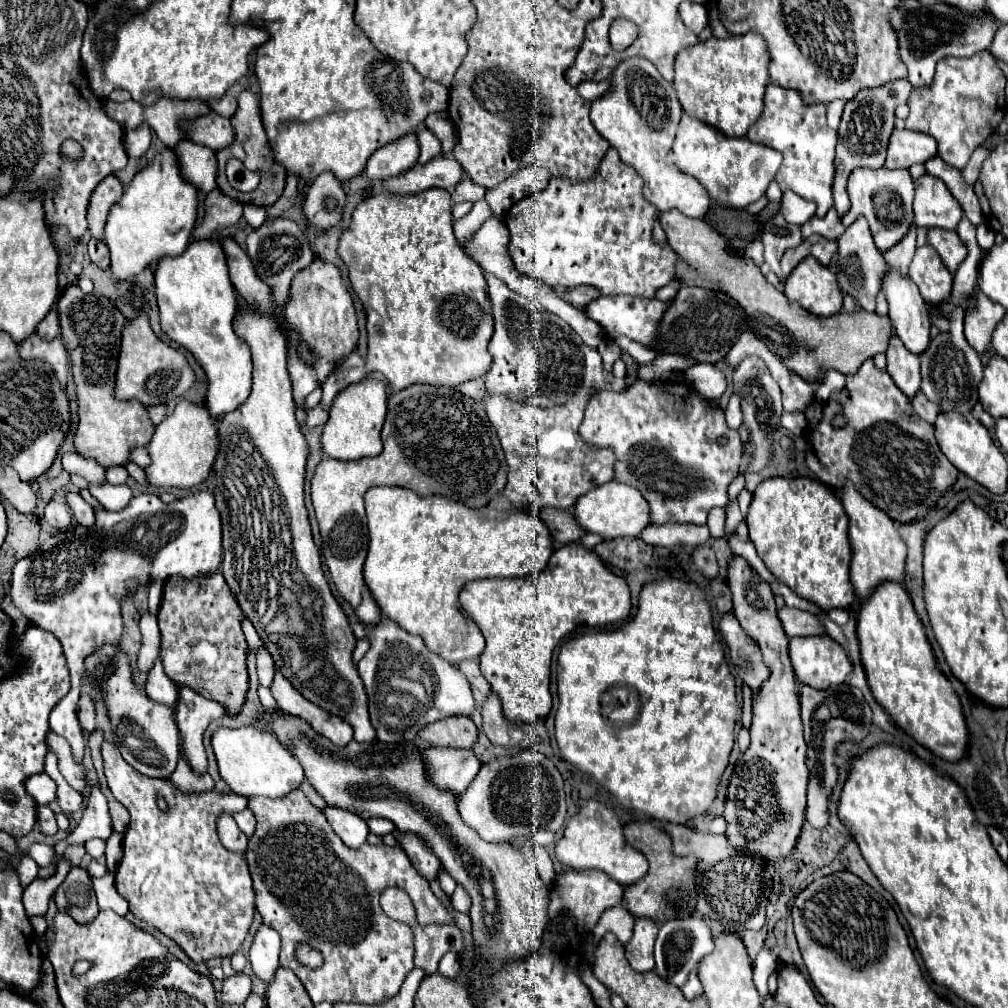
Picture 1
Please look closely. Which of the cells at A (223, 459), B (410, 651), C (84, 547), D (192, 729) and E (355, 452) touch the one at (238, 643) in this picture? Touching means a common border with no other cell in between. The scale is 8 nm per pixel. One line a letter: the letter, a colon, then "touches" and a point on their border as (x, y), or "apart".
A: touches (232, 592)
B: apart
C: touches (193, 577)
D: touches (205, 697)
E: apart

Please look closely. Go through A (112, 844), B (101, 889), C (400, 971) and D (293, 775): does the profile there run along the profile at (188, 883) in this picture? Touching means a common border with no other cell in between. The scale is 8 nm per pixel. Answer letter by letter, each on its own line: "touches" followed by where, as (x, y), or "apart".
A: touches (122, 853)
B: touches (119, 893)
C: touches (251, 880)
D: touches (239, 794)

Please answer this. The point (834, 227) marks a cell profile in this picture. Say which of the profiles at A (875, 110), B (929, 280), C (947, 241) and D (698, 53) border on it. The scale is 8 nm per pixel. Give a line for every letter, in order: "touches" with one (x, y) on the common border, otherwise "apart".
A: touches (836, 211)
B: apart
C: apart
D: apart

